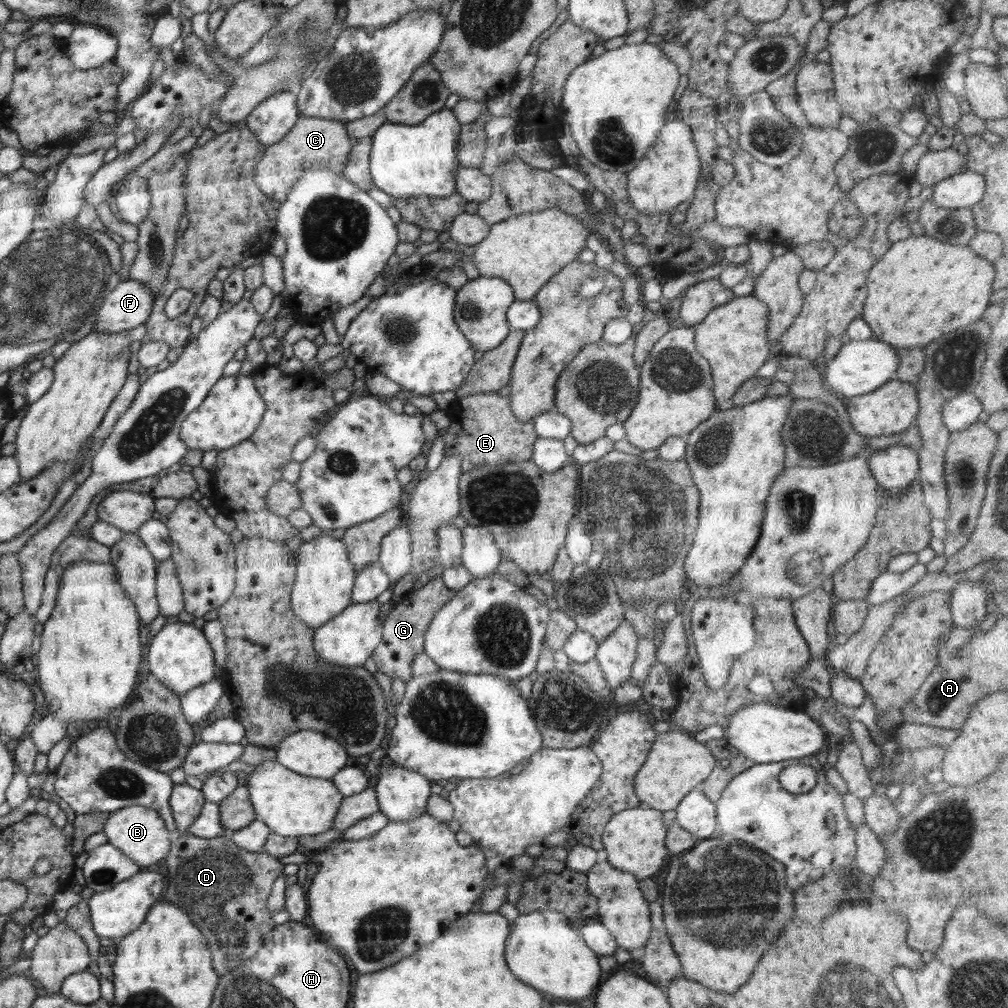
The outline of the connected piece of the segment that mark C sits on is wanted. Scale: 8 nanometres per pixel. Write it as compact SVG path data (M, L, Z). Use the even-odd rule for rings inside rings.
M300 116L296 125L282 140L267 146L262 158L254 168L254 182L258 188L272 201L284 202L290 189L307 170L315 168L316 164L330 166L334 154L338 156L336 164L340 170L348 164L348 155L353 147L351 136L346 131L346 126L340 121L332 121L322 117Z

